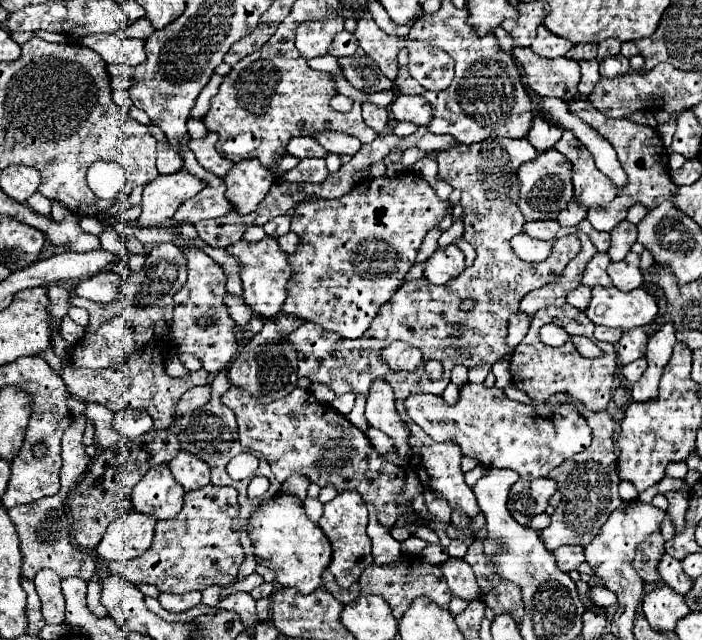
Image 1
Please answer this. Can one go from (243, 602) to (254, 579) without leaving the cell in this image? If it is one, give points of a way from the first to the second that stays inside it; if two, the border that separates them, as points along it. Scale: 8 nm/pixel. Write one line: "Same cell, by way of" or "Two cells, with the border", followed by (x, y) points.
Two cells, with the border (220, 596), (232, 595), (233, 593), (239, 591), (250, 592)

